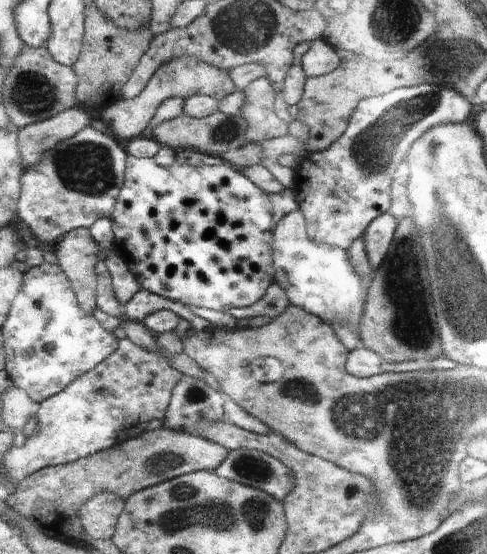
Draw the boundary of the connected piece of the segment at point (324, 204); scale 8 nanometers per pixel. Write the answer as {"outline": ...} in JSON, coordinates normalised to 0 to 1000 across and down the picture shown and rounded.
{"outline":[[[860,150],[828,161],[811,161],[786,175],[745,177],[729,193],[713,233],[663,273],[632,274],[612,287],[600,345],[612,375],[628,399],[628,419],[651,439],[694,446],[713,453],[721,440],[747,424],[758,403],[799,374],[803,312],[823,294],[840,264],[881,229],[899,222],[951,222],[967,204],[967,186],[926,164],[926,157],[901,157],[893,150]]]}

